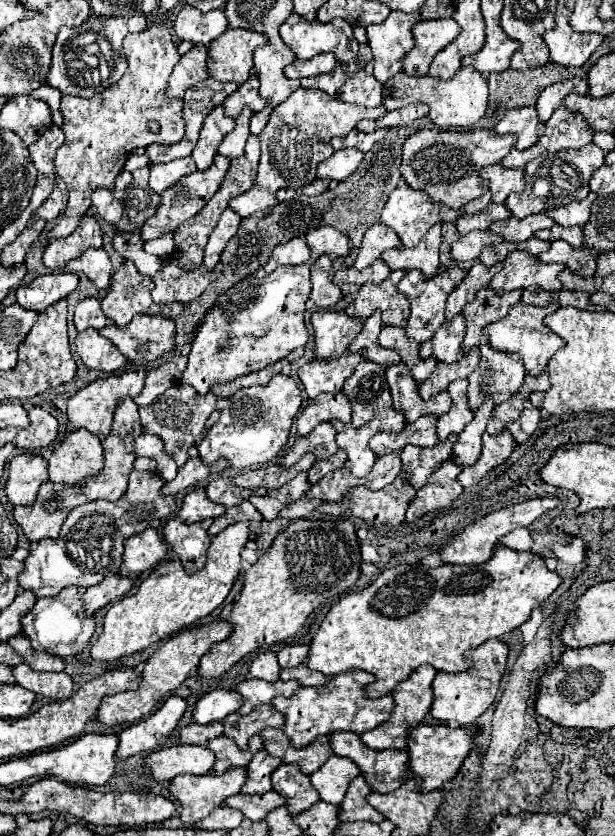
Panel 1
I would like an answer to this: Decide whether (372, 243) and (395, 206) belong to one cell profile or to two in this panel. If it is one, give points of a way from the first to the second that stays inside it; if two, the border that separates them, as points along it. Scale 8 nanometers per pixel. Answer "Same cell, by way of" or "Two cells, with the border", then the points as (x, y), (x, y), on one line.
Two cells, with the border (379, 222), (393, 229), (393, 232), (396, 232), (396, 235), (403, 243), (403, 246)

